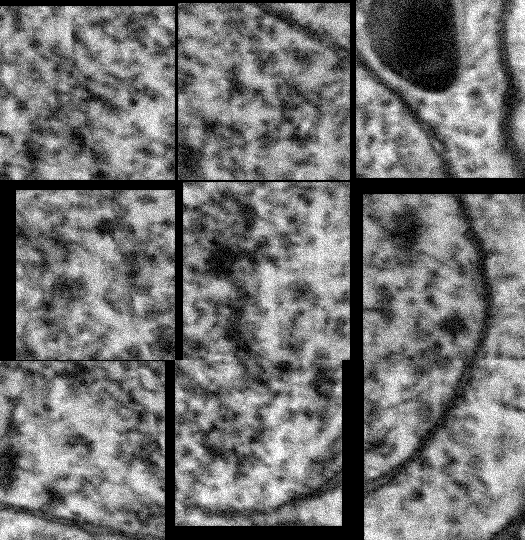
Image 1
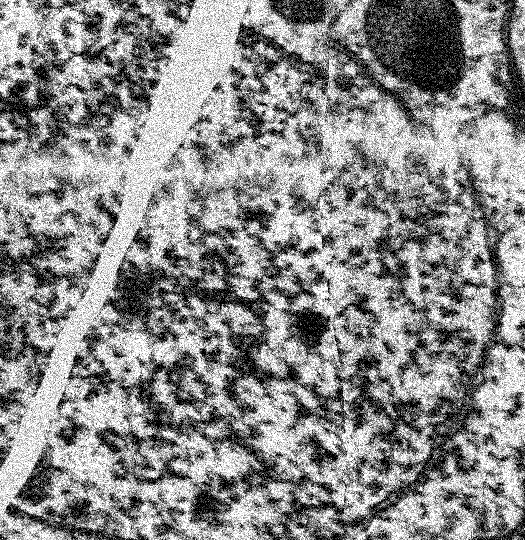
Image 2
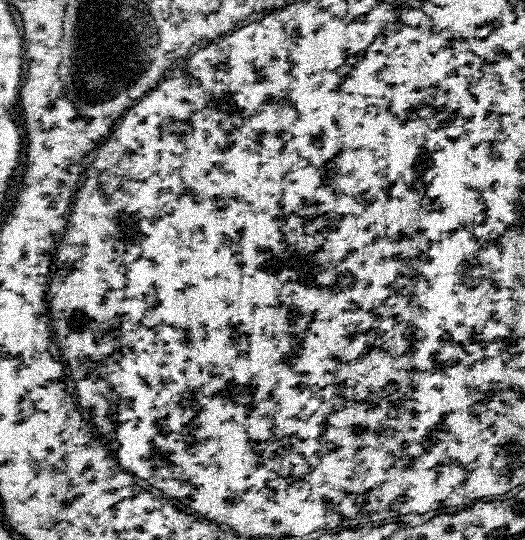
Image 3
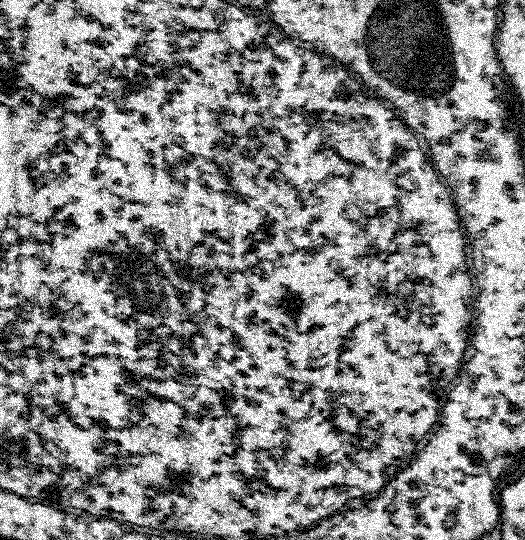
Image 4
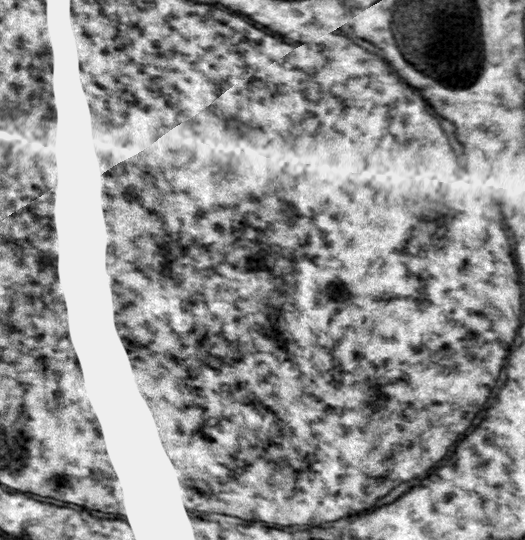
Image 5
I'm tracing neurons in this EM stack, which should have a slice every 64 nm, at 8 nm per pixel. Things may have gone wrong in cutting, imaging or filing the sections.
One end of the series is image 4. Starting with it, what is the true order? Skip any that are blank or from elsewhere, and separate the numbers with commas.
4, 2, 5, 1, 3

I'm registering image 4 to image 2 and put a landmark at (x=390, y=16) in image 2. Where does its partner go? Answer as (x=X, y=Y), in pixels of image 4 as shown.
(x=386, y=28)

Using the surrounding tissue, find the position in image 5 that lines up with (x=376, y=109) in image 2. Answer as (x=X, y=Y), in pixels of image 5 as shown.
(x=399, y=105)

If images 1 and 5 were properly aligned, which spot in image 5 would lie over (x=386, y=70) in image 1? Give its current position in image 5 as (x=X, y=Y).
(x=410, y=68)

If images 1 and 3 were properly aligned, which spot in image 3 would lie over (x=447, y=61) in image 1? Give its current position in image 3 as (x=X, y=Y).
(x=80, y=75)

